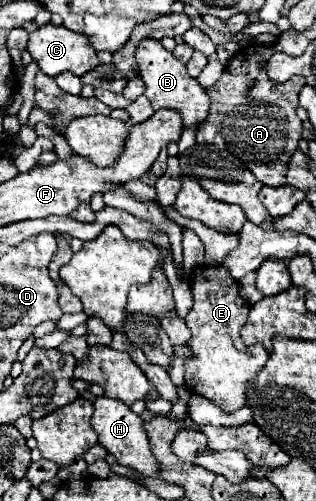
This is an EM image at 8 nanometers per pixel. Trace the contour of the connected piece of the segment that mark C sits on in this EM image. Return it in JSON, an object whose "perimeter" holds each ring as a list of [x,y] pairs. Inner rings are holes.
{"perimeter":[[[44,25],[44,27],[38,27],[34,33],[30,33],[30,41],[28,41],[28,47],[30,55],[36,59],[38,67],[42,69],[42,73],[50,75],[50,77],[56,77],[64,71],[72,71],[74,75],[84,75],[92,69],[96,69],[100,65],[100,59],[98,59],[98,53],[96,49],[92,47],[88,35],[78,35],[70,29],[66,29],[64,25],[56,27],[56,25]]]}

